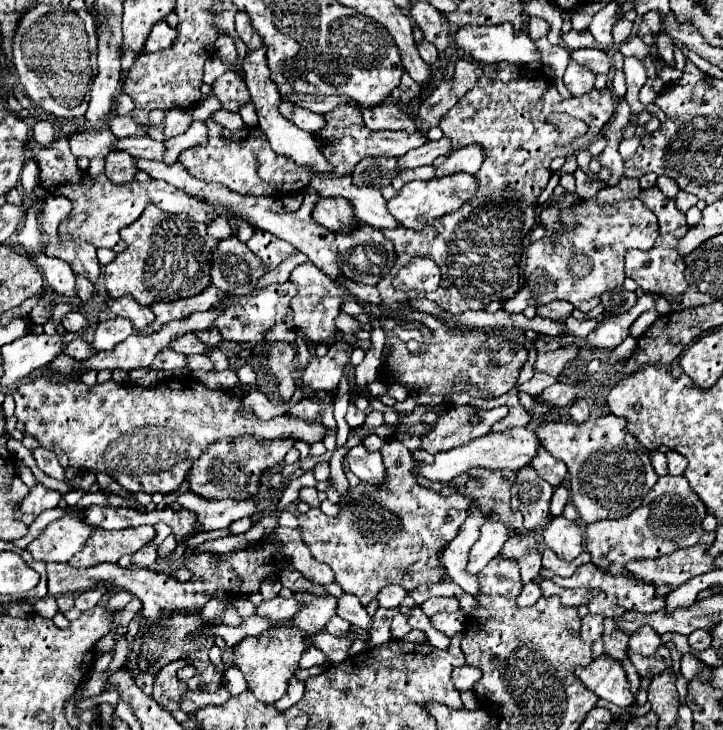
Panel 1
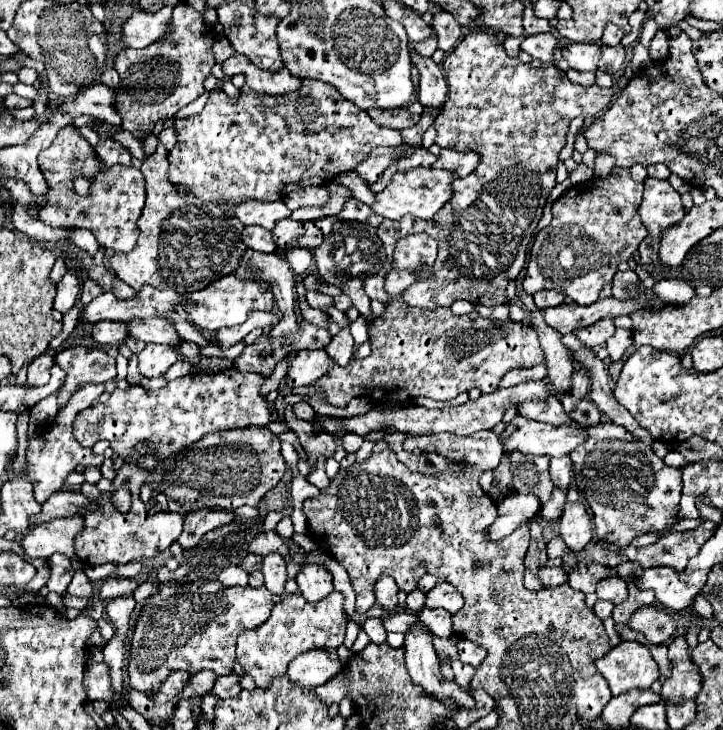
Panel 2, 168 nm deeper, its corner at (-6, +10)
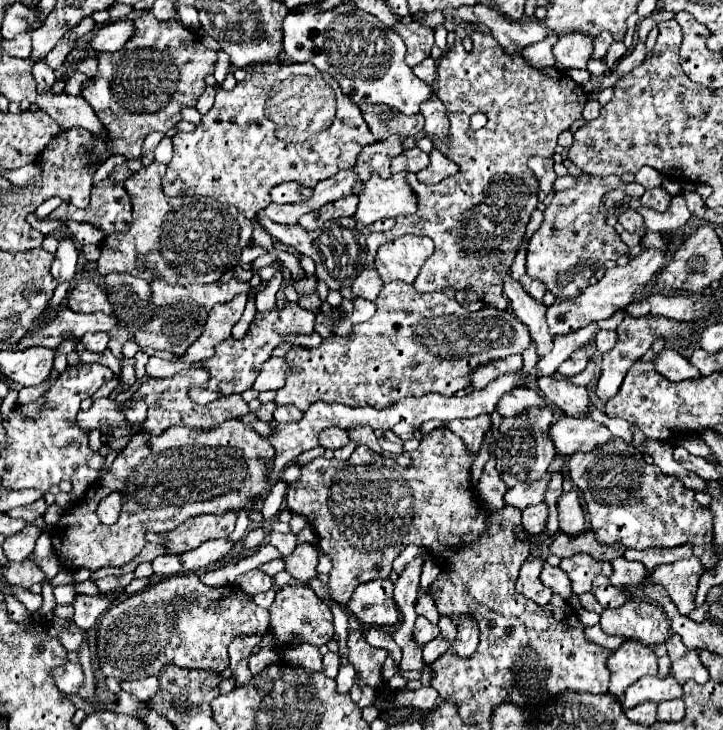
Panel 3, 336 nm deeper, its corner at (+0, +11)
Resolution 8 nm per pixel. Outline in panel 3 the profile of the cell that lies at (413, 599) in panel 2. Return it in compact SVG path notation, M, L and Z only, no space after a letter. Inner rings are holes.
M407 546L407 548L393 560L393 570L395 570L397 574L401 574L403 568L405 568L405 566L419 554L419 550L421 550L419 546Z

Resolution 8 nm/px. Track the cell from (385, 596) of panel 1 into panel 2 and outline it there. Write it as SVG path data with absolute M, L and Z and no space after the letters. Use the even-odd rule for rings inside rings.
M387 575L379 577L379 581L375 583L375 597L387 611L397 607L397 593L399 593L399 587L397 587L395 579L391 579Z

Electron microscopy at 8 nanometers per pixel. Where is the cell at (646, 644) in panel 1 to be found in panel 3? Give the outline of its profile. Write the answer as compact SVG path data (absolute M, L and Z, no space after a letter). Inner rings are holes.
M629 600L629 604L619 608L603 610L599 624L609 636L639 640L649 648L655 648L669 638L669 624L661 608L645 600Z

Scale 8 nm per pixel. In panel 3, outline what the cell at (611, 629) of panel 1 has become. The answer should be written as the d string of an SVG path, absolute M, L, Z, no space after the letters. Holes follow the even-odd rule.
M615 558L611 564L613 564L613 574L609 580L613 584L623 584L625 592L629 592L635 598L639 594L641 580L647 576L645 566L641 562L629 562L625 558Z

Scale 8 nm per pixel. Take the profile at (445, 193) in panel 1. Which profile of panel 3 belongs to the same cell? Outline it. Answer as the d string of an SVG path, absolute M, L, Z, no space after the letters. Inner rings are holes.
M399 172L383 180L377 174L373 174L359 192L355 220L369 226L381 218L413 214L417 206L417 196L413 196L413 190L405 182L405 176L407 172Z

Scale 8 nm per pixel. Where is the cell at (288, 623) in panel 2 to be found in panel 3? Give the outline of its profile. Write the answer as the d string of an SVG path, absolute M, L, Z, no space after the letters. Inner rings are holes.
M287 584L277 590L277 598L271 604L271 634L279 644L307 642L313 646L323 646L335 634L331 608L325 600L315 596L315 592L307 584Z

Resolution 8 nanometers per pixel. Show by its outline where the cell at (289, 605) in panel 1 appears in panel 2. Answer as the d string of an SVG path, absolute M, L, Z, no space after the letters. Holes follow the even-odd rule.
M197 581L187 585L163 585L155 595L147 599L143 605L133 641L131 641L131 661L127 663L129 669L129 685L145 695L157 695L165 677L173 671L187 671L199 673L203 669L213 671L215 675L229 675L233 673L235 663L235 639L245 629L255 629L265 623L273 609L273 595L265 587L223 587L217 581Z

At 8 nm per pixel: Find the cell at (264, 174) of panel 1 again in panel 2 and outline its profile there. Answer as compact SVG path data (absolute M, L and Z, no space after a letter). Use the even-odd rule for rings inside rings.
M303 81L303 89L299 93L285 93L285 95L261 95L261 93L255 93L253 89L249 89L247 85L241 89L241 97L239 101L231 101L223 89L215 89L211 91L211 97L205 105L205 109L197 115L191 115L191 117L185 117L185 119L177 119L175 121L175 129L179 133L179 141L175 145L173 151L169 151L169 177L171 177L171 183L183 183L187 185L189 193L193 193L195 197L199 197L201 201L219 201L219 199L227 199L227 201L243 201L247 197L251 199L257 199L257 201L277 201L277 199L283 199L285 197L285 185L289 187L289 183L293 185L325 185L325 183L331 183L339 173L343 171L349 171L349 169L355 169L365 157L369 151L373 151L375 147L397 147L403 143L403 137L401 137L401 131L395 131L395 129L389 129L389 127L381 127L377 125L367 111L359 109L357 105L353 105L351 101L347 101L335 87L327 85L327 83L319 83L319 81Z

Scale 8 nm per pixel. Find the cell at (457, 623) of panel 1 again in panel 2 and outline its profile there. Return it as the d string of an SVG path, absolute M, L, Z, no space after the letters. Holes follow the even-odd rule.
M421 609L419 619L423 621L425 627L437 637L451 637L453 635L453 623L451 623L451 613L445 609Z

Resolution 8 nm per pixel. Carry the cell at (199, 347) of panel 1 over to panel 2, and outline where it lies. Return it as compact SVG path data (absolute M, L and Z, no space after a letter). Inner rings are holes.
M149 317L147 321L131 321L127 323L127 327L135 339L141 339L145 343L163 343L177 347L181 341L173 323L161 317Z

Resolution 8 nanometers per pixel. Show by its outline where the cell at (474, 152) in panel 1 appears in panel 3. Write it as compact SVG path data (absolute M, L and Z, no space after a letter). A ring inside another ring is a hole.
M433 150L431 152L431 164L425 170L421 170L417 174L417 178L423 184L439 184L447 176L453 176L455 172L457 172L457 164L451 162L449 158L445 158L439 150Z

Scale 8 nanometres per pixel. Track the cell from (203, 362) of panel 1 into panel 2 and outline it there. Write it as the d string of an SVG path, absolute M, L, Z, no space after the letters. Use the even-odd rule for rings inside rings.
M183 341L183 345L179 345L179 353L181 353L185 359L189 359L191 363L197 363L197 361L203 359L201 347L195 345L195 343L191 343L191 341Z

